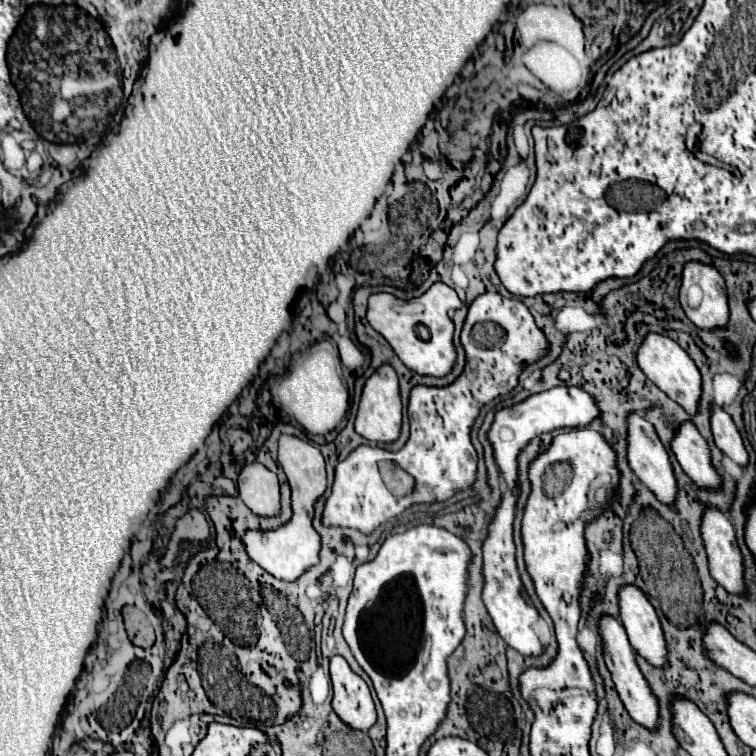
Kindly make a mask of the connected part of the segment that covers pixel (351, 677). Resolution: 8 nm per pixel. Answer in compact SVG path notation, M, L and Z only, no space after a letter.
M343 656L329 662L333 682L333 710L353 730L367 732L375 724L375 704L367 684L349 668Z

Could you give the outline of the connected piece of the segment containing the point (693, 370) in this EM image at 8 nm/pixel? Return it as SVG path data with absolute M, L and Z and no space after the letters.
M647 332L639 350L637 350L637 364L643 370L643 374L655 382L669 398L679 402L689 414L695 414L697 400L701 394L701 374L695 366L695 362L689 358L689 354L671 338Z

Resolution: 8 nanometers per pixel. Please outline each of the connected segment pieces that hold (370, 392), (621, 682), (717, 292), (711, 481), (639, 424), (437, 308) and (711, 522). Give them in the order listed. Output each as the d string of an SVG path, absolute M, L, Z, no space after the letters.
M381 364L375 374L371 374L363 386L363 394L357 408L355 430L367 440L373 442L393 442L401 430L401 396L399 380L391 364Z
M603 614L599 618L599 634L603 638L603 658L605 658L605 664L607 664L609 672L611 672L611 678L615 682L615 688L619 692L621 702L625 704L627 712L631 714L631 718L635 722L643 724L649 730L655 730L657 728L657 700L651 694L651 690L647 688L647 682L645 682L641 670L637 668L635 652L633 652L633 646L629 644L629 640L627 640L623 624L615 616Z
M687 262L683 266L681 274L681 290L679 290L681 306L687 314L687 318L705 330L713 330L719 326L725 326L729 320L729 308L727 308L727 292L725 292L725 280L719 274L717 268L703 264L703 262Z
M691 420L679 422L673 430L671 450L685 470L685 474L701 488L717 488L721 484L719 474L711 466L709 446Z
M629 412L629 416L627 416L627 462L629 462L631 470L635 472L635 476L651 492L655 492L655 496L661 502L669 504L669 500L673 500L673 492L677 492L677 486L675 486L675 476L673 476L669 456L667 456L661 440L657 438L653 426L639 412Z
M435 282L425 294L411 300L399 300L389 292L371 294L367 320L391 344L409 370L427 376L445 376L455 362L453 320L449 314L457 308L461 308L457 292L443 282Z
M705 506L701 514L701 540L707 552L711 578L717 580L727 592L741 594L743 584L743 560L735 540L731 520L715 506Z

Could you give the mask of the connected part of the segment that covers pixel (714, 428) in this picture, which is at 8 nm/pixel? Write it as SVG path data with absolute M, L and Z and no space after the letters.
M711 402L711 434L713 434L713 440L717 444L717 448L727 454L729 458L733 458L739 466L745 466L747 464L747 450L743 446L743 438L739 434L739 430L735 428L731 416L721 408L717 406L715 402Z

